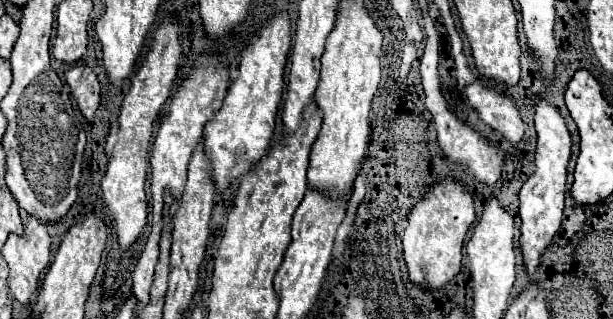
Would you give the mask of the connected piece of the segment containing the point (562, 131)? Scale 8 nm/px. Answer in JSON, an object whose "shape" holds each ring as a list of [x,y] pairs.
{"shape":[[[537,98],[535,108],[535,130],[537,130],[537,152],[535,152],[535,172],[529,176],[529,180],[523,184],[519,192],[519,216],[523,220],[521,224],[521,250],[525,258],[525,268],[529,274],[537,272],[539,258],[549,246],[551,238],[557,234],[561,226],[561,214],[563,214],[563,200],[565,200],[565,184],[567,184],[567,166],[571,158],[571,132],[565,124],[565,118],[561,116],[559,108],[551,106],[547,100]]]}

